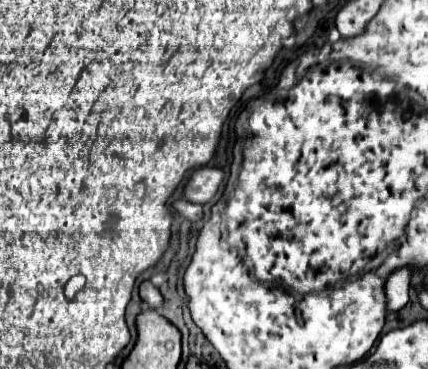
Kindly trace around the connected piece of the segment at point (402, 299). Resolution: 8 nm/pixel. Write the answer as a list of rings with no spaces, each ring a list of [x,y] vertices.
[[[401,268],[395,274],[391,274],[391,278],[387,280],[385,286],[385,294],[387,294],[387,306],[391,312],[397,312],[399,308],[403,308],[409,300],[409,270]]]

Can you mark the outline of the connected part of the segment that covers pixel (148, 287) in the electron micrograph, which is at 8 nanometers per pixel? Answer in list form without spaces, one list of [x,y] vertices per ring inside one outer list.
[[[143,280],[143,282],[139,284],[139,290],[141,290],[141,298],[143,298],[143,302],[147,302],[149,308],[159,308],[159,306],[161,306],[163,298],[161,298],[159,290],[157,290],[149,280]]]

